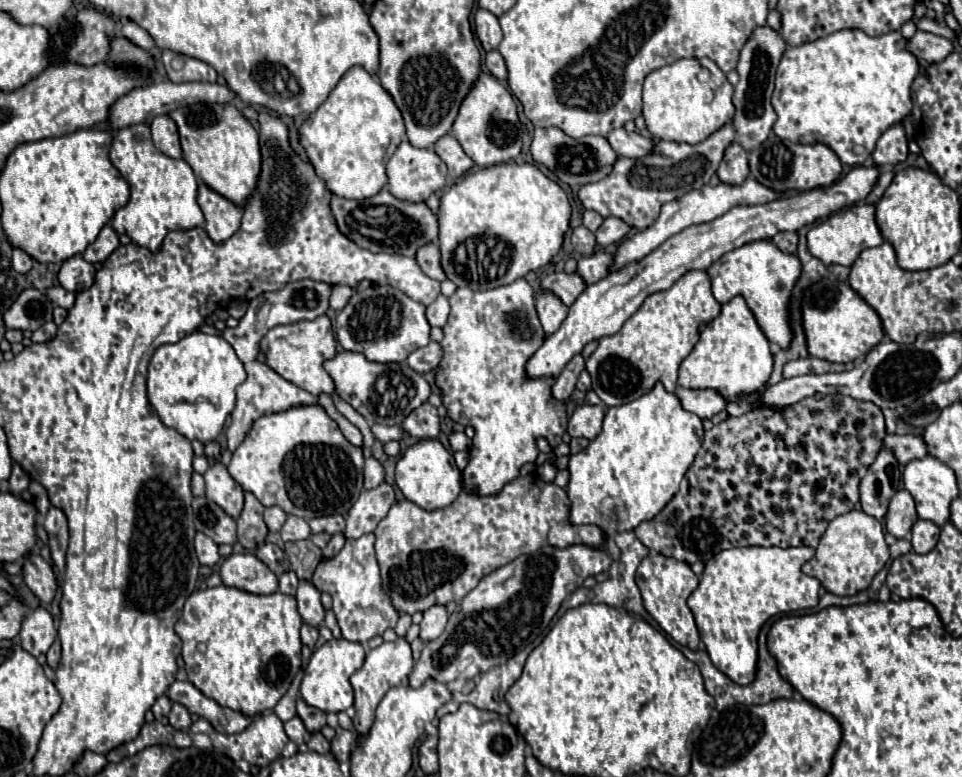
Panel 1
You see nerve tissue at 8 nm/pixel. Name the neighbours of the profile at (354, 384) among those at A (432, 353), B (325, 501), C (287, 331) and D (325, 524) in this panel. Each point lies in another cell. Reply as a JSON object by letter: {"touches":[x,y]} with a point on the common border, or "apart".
{"A":{"touches":[412,368]},"B":"apart","C":{"touches":[338,395]},"D":"apart"}

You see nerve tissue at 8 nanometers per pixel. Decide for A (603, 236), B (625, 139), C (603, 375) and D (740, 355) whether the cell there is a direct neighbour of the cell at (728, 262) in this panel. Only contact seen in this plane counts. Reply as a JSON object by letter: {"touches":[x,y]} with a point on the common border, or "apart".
{"A":"apart","B":"apart","C":{"touches":[711,289]},"D":{"touches":[754,317]}}

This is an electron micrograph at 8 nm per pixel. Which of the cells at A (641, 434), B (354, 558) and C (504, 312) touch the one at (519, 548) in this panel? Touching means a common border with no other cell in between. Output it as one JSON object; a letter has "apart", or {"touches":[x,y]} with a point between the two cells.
{"A":{"touches":[581,523]},"B":{"touches":[380,578]},"C":{"touches":[493,493]}}

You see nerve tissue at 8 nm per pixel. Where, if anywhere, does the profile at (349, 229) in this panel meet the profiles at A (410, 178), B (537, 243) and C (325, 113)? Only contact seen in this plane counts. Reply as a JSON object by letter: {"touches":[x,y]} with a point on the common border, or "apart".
{"A":{"touches":[402,199]},"B":{"touches":[438,225]},"C":{"touches":[359,199]}}

